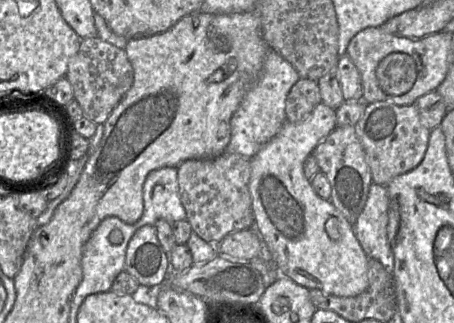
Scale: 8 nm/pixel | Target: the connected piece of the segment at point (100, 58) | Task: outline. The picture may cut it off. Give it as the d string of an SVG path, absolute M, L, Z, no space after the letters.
M95 37L81 39L78 52L68 62L65 77L72 86L74 99L79 103L83 116L98 125L104 124L131 88L134 71L124 49Z

